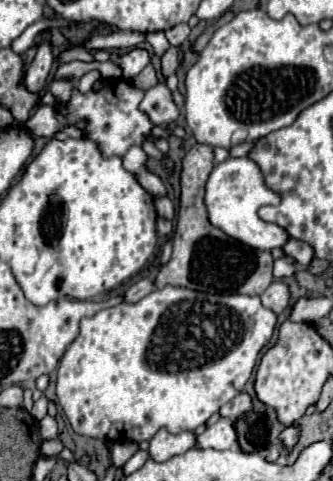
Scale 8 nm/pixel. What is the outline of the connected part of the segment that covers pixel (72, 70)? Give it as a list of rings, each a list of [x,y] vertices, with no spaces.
[[[74,60],[74,62],[68,62],[68,64],[62,64],[62,66],[58,66],[58,76],[54,76],[54,80],[62,80],[62,78],[74,78],[74,80],[80,80],[86,72],[90,72],[90,70],[98,70],[96,66],[98,66],[100,62],[78,62],[78,60]]]

